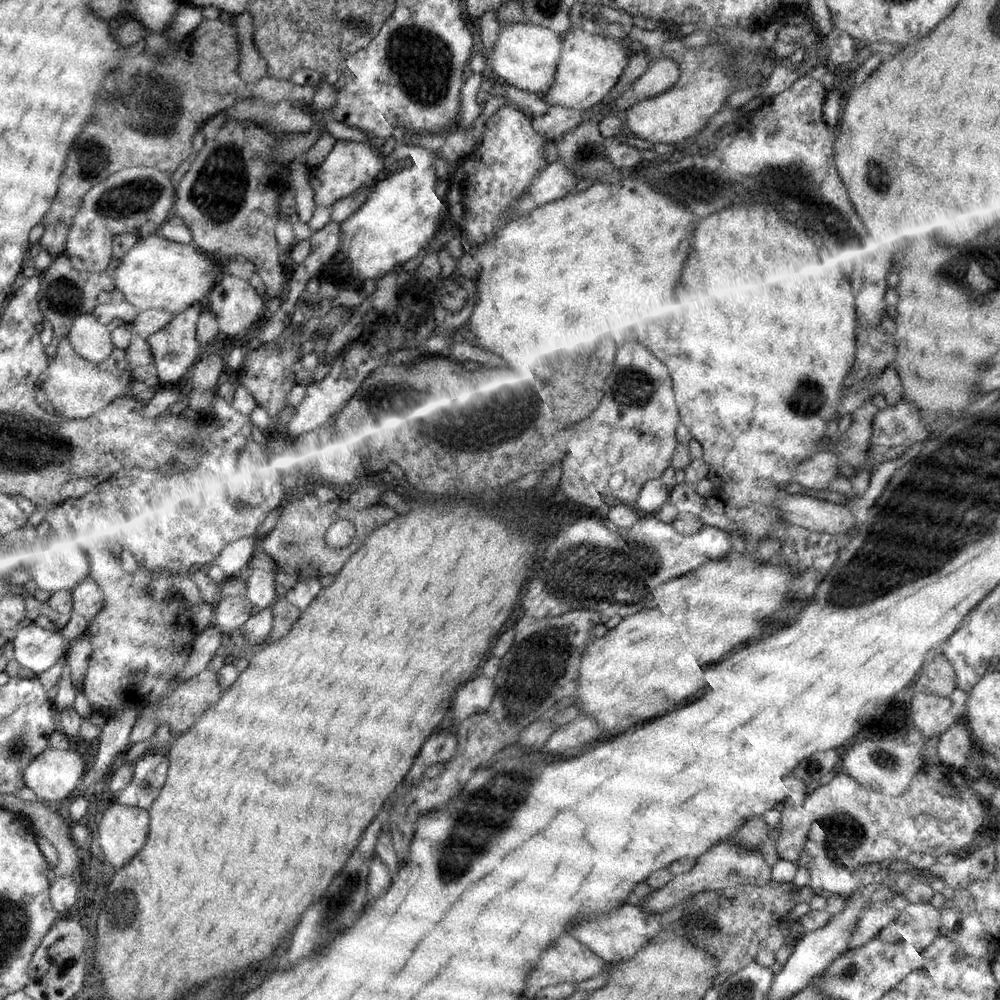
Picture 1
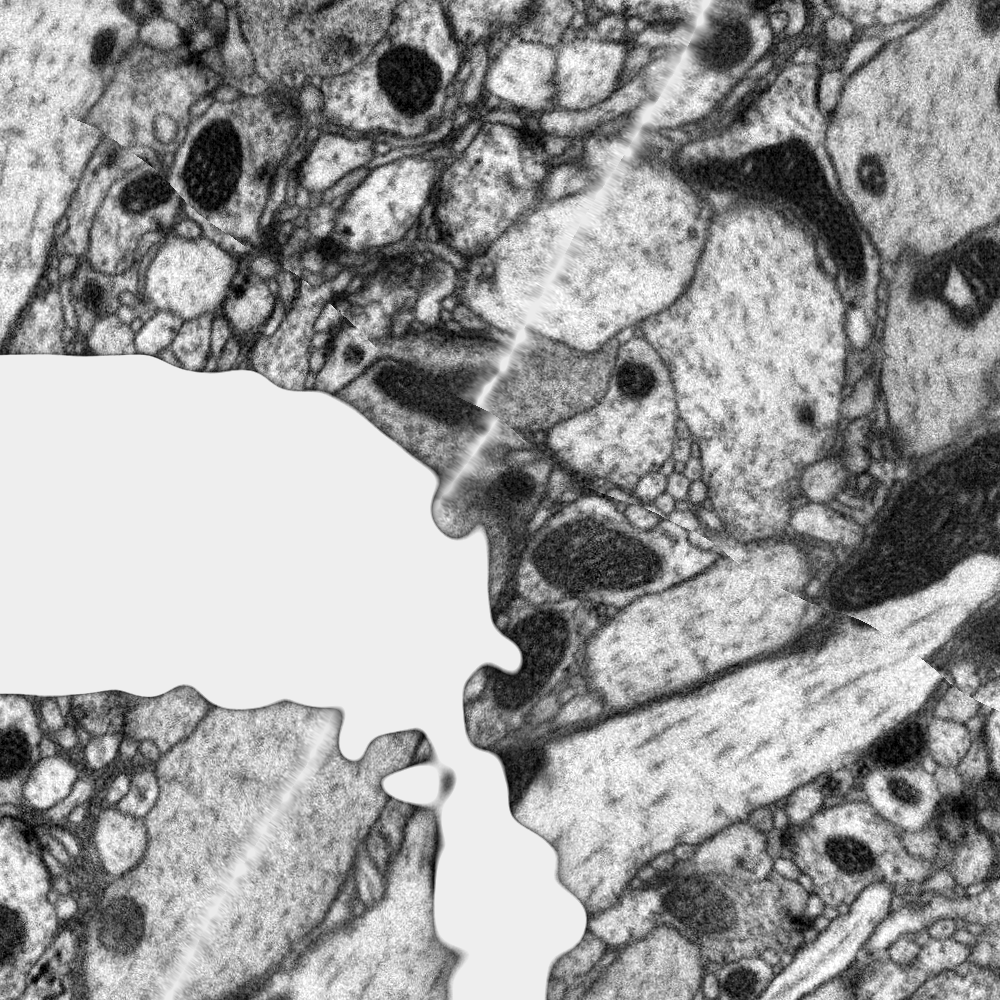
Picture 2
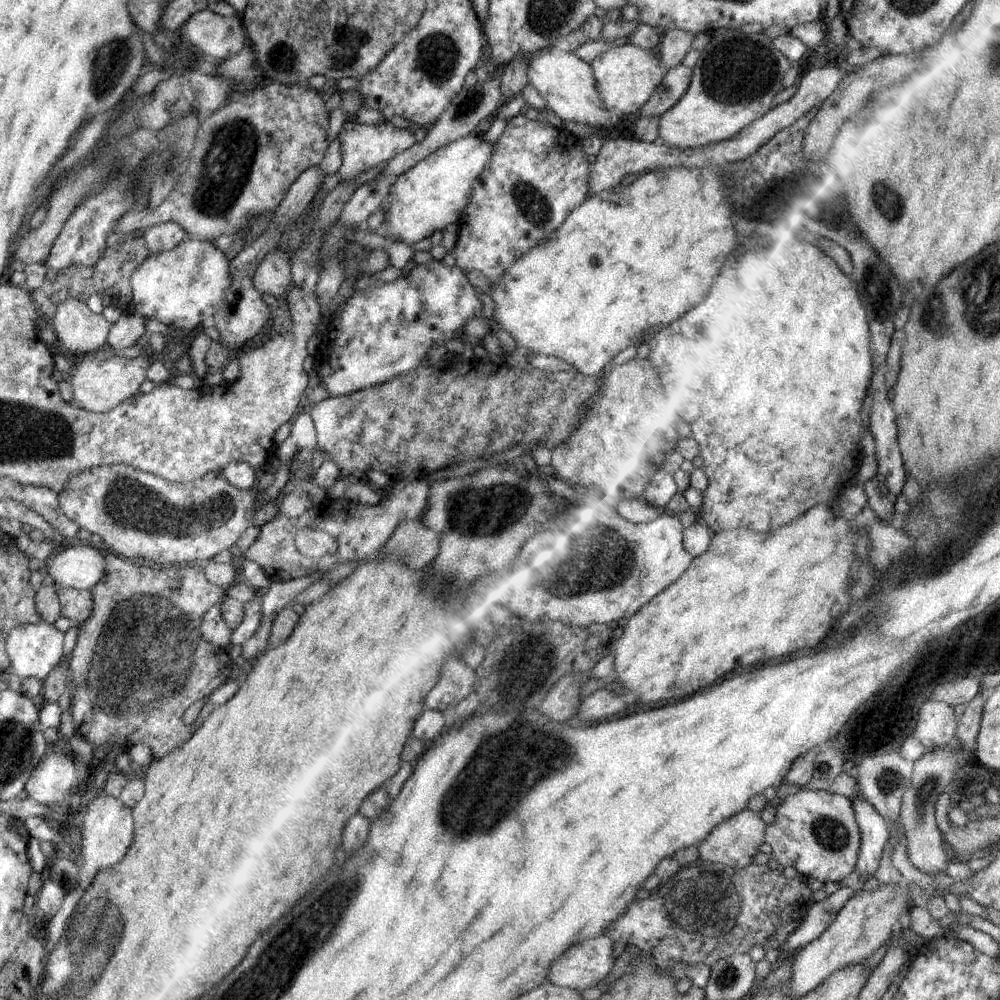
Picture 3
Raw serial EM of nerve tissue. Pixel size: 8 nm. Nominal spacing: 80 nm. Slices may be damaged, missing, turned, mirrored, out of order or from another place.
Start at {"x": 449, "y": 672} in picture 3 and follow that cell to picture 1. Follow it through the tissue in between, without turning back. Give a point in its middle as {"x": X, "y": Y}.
{"x": 476, "y": 696}

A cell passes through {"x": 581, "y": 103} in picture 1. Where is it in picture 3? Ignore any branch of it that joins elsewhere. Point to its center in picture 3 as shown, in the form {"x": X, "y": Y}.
{"x": 626, "y": 76}

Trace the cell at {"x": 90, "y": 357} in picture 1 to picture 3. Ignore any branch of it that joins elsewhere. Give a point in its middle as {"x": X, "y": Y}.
{"x": 75, "y": 329}

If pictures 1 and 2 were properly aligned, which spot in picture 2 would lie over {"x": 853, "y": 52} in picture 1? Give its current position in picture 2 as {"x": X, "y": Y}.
{"x": 848, "y": 34}

